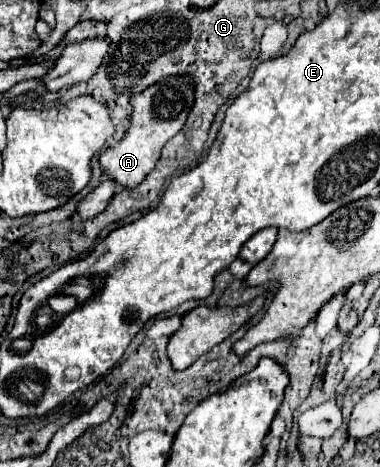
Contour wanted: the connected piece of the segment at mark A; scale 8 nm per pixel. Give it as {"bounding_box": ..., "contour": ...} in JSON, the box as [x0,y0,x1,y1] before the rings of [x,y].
{"bounding_box":[99,76,195,188],"contour":[[[191,76],[167,78],[135,94],[131,98],[133,112],[131,112],[129,132],[121,142],[107,148],[99,158],[105,174],[109,174],[109,178],[113,178],[117,184],[123,184],[127,188],[139,186],[161,158],[161,150],[165,142],[169,142],[169,138],[179,134],[181,128],[185,126],[193,102],[195,102],[195,86]]]}

